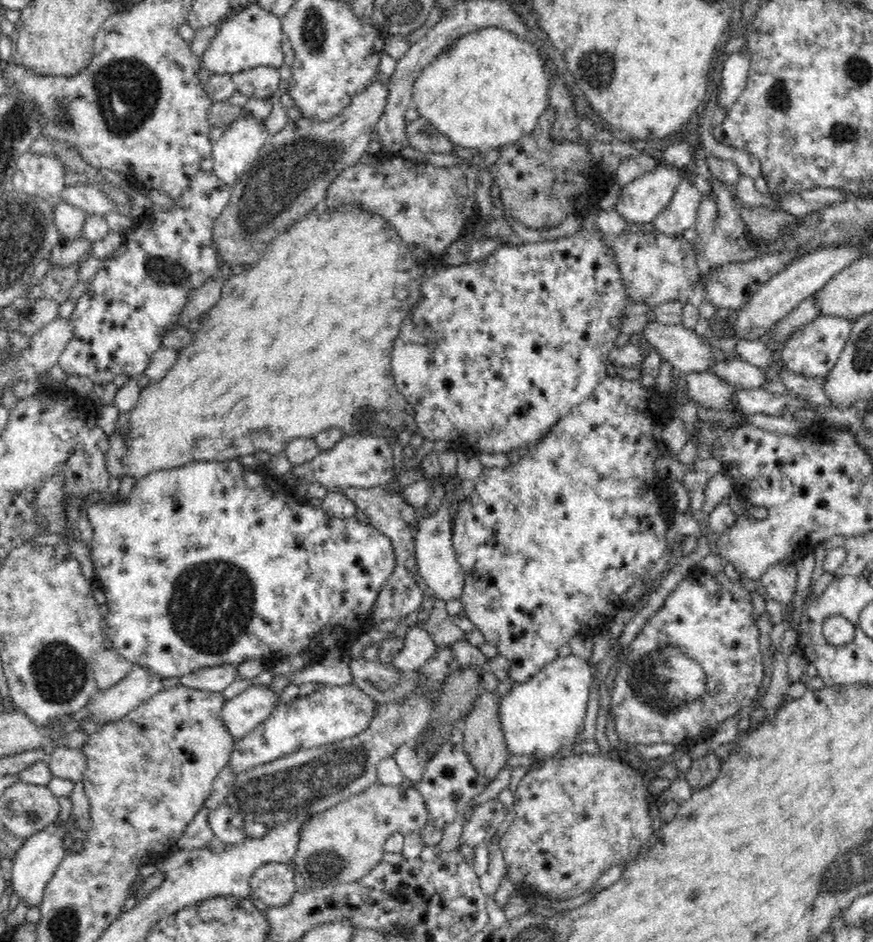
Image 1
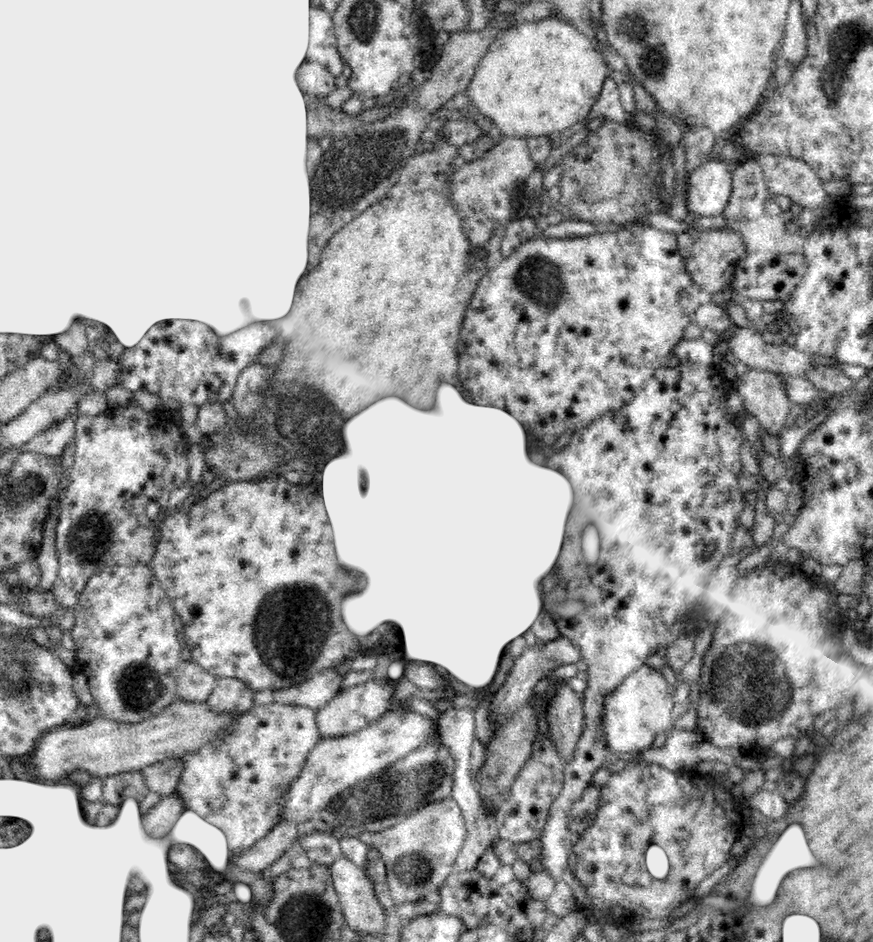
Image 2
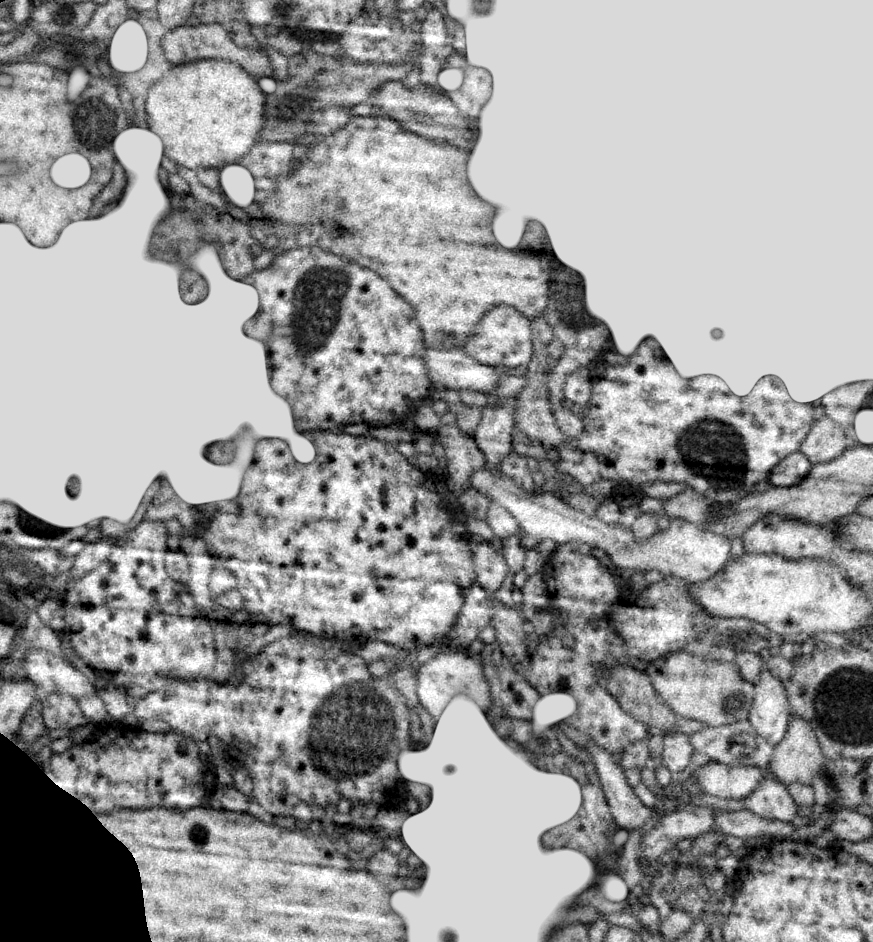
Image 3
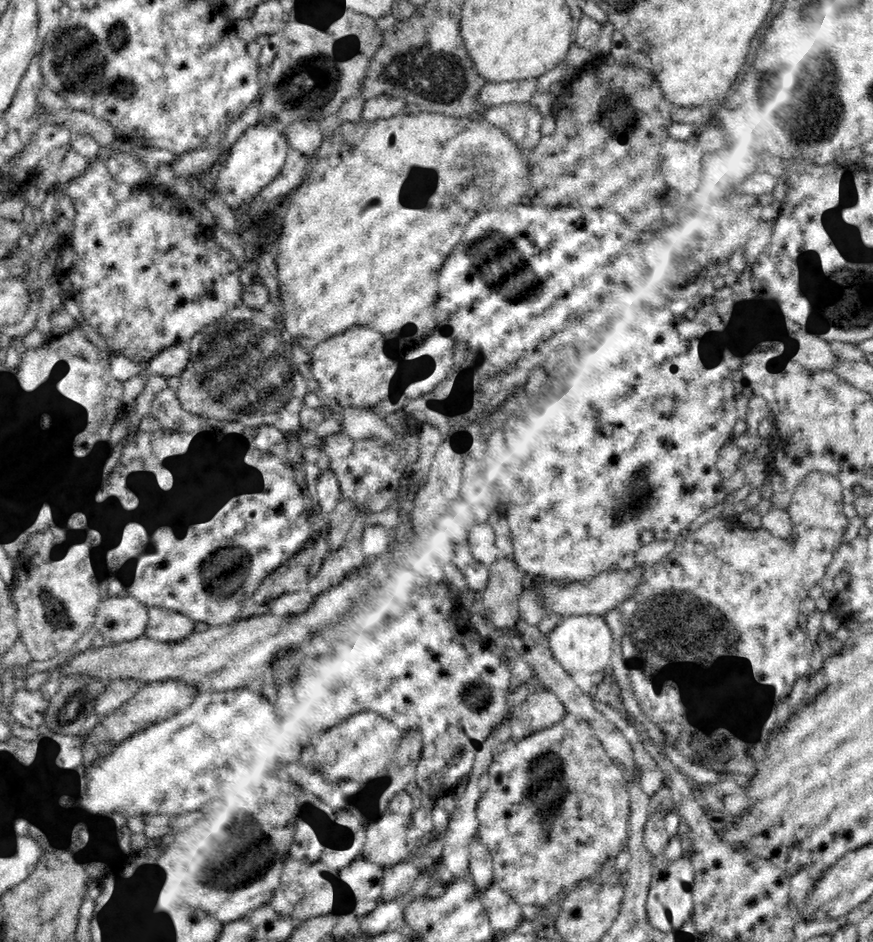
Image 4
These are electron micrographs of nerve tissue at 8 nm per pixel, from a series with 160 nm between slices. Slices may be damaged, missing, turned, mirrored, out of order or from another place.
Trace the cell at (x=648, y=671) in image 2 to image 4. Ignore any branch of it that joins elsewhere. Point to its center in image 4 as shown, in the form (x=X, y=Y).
(x=583, y=645)

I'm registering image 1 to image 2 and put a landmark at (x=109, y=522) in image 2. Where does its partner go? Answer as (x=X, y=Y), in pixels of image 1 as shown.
(x=28, y=501)

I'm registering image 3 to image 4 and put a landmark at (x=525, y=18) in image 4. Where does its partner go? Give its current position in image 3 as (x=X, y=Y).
(x=184, y=97)

